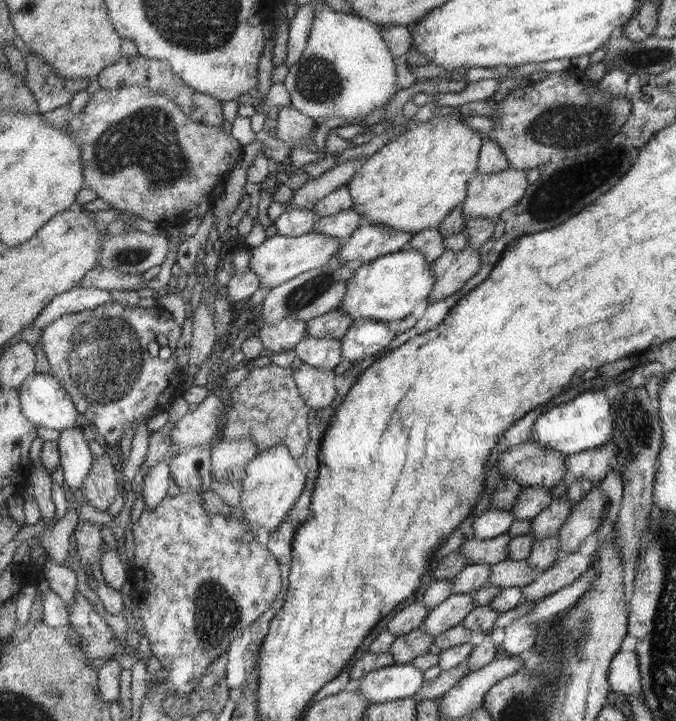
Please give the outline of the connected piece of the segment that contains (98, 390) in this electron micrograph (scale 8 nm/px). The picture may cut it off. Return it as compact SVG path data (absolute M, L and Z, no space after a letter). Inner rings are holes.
M118 300L108 301L99 311L68 314L42 329L37 344L46 353L51 373L60 380L79 413L96 426L107 447L120 446L121 438L129 428L136 429L143 418L166 411L175 400L182 397L183 390L180 394L176 393L176 388L180 386L176 356L161 360L148 352L147 344L155 341L158 334L168 338L169 347L174 352L176 340L180 338L180 326L174 322L170 311L160 305L151 308L140 307L138 304L123 306Z

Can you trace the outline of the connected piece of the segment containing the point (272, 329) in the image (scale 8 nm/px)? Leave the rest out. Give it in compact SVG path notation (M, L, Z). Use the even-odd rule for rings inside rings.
M286 318L260 329L259 339L269 355L293 350L306 336L305 322Z

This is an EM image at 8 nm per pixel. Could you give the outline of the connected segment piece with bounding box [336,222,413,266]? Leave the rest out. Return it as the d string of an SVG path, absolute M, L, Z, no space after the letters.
M364 222L351 234L336 258L340 263L352 262L360 266L408 248L412 235L413 232L400 232L381 224Z

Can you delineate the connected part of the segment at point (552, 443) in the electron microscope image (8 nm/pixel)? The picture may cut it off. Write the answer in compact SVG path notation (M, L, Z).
M606 390L584 392L574 400L562 402L560 406L554 406L548 409L548 412L538 416L531 430L531 440L539 442L544 448L557 450L566 456L608 443L614 430L612 403L613 400L606 398Z

